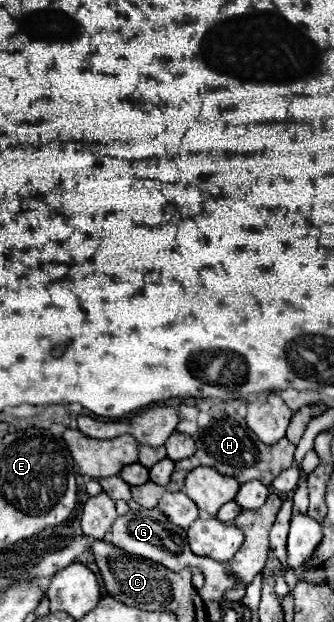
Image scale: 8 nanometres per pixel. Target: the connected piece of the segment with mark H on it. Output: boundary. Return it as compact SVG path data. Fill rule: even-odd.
M224 413L218 419L212 419L212 425L206 427L198 437L204 437L204 439L198 441L196 453L190 459L182 459L182 461L176 463L174 473L172 473L168 485L156 485L154 481L146 481L144 485L130 489L132 491L132 499L136 503L140 503L142 507L148 507L148 509L156 507L158 499L162 497L164 491L180 491L184 487L184 479L186 479L188 471L192 471L196 465L214 467L222 475L236 477L238 483L246 483L246 481L258 479L264 485L270 485L280 475L280 471L288 469L294 463L294 449L296 447L288 439L280 439L272 447L260 443L260 439L248 429L246 421L238 413L230 413L230 415Z

